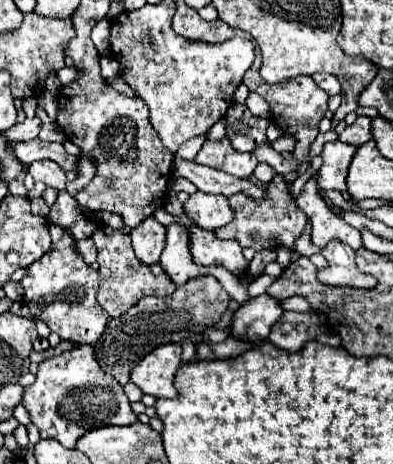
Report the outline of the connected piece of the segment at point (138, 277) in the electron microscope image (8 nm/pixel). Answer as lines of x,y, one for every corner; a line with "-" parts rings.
100,226
92,234
92,240
98,248
96,262
100,264
98,268
100,286
96,292
96,300
108,312
108,316
112,318
122,316
128,308
132,308
144,296
170,296
176,290
172,280
168,280
168,274
162,272
160,264
144,266
136,260
128,234
122,234
120,230
112,230
108,226

